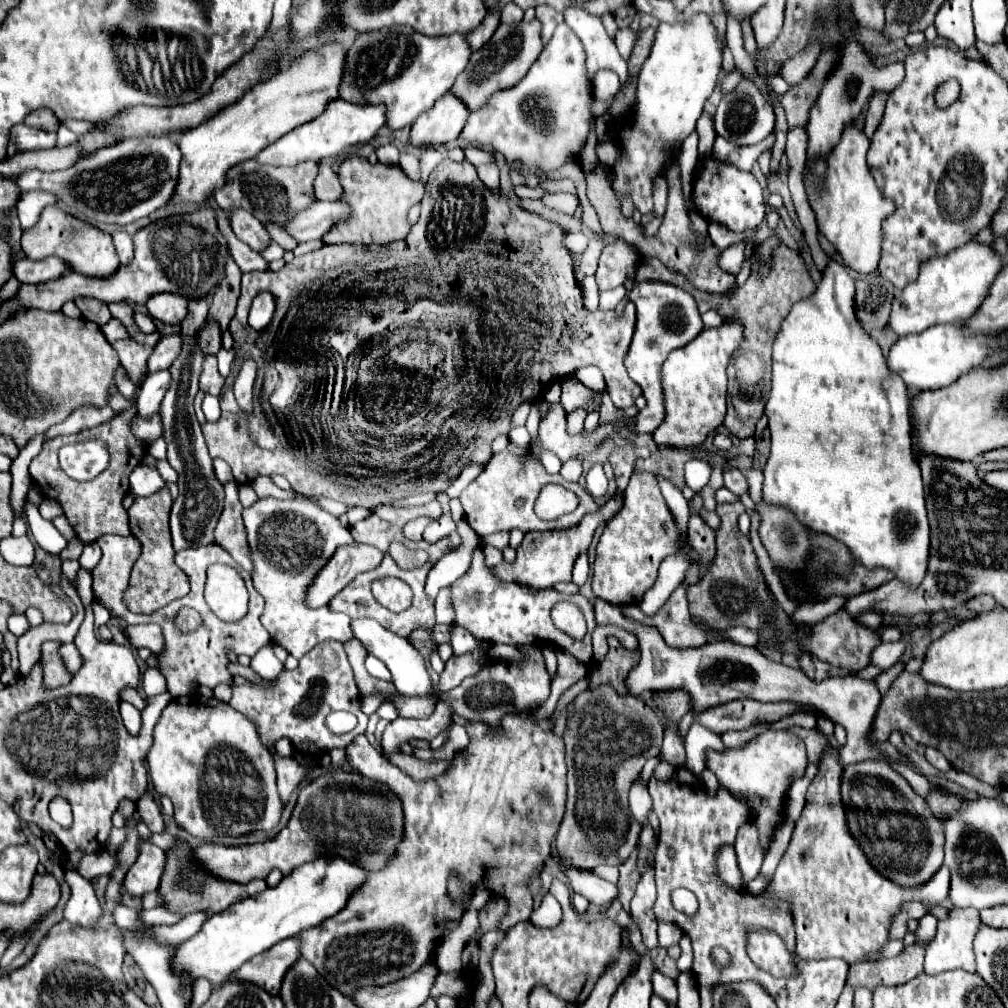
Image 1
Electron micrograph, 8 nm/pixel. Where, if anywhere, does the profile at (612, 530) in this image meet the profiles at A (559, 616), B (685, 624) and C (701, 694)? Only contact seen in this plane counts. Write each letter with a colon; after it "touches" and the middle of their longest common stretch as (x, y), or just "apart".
A: apart
B: touches (629, 605)
C: touches (608, 602)

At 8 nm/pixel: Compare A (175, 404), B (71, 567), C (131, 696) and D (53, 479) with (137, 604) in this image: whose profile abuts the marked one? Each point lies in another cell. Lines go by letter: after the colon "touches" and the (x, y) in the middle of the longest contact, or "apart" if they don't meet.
A: touches (169, 528)
B: apart
C: apart
D: touches (128, 522)

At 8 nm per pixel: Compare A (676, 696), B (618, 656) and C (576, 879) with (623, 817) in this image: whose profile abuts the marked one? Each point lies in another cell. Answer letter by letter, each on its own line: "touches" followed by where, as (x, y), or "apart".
A: touches (659, 711)
B: touches (612, 687)
C: touches (579, 868)

